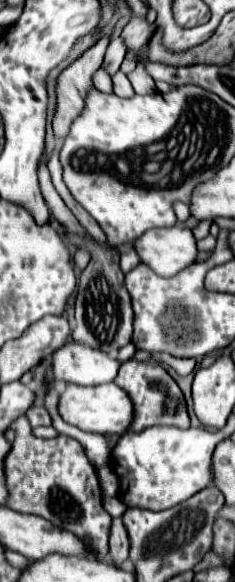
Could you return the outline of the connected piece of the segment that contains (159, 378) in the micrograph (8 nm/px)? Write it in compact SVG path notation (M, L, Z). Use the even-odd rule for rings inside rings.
M129 359L121 363L115 383L121 389L125 389L135 403L135 427L131 427L131 431L141 431L153 425L173 425L181 429L189 427L189 415L187 415L183 393L179 385L173 381L173 377L159 363L145 363L145 361Z

